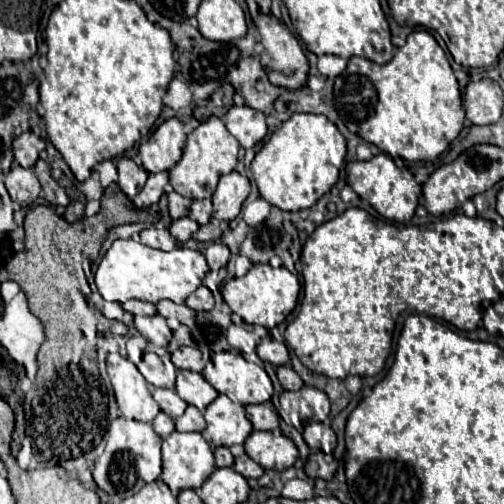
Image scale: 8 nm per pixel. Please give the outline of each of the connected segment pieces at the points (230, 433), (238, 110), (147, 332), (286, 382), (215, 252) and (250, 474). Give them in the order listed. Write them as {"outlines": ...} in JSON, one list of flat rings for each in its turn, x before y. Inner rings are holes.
{"outlines":[[[220,394,204,412,206,418,206,438,218,446,234,446,244,444,248,434,252,432,252,424,246,418,244,406,230,402,224,394]],[[232,106,222,118,228,132,240,142,242,148,254,148,268,132,266,116,250,106]],[[156,314,156,316,134,316,134,326,154,346,168,346,170,338,172,338,172,330,168,328,166,320,160,314]],[[290,364,280,366,280,368,276,370,276,374,278,374,278,380,280,380,280,384,282,384,284,390,300,390,300,388,304,386,302,380,300,380,300,376,292,370]],[[214,242,214,244,210,244,206,248,206,260,208,260,212,270,218,270,218,268,226,266,228,258,230,258,230,250,224,244,220,244,220,242]],[[238,456,236,458,236,464,234,464,234,470,240,472,244,478,260,478,264,474,264,468,260,464,256,464,250,456]]]}

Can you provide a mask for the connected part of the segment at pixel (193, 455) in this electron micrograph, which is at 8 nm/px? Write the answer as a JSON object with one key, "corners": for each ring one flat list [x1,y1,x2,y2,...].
{"corners":[[174,432,162,444,162,480,172,494,192,488,198,490,216,470,210,444,200,432]]}

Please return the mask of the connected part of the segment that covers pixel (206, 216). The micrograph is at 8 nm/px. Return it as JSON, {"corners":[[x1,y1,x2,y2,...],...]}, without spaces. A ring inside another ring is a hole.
{"corners":[[211,199,194,200,188,218,196,220,200,226,208,224,208,220,212,217,212,201]]}

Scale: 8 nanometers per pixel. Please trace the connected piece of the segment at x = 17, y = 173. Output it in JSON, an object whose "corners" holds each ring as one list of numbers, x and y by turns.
{"corners":[[20,166,14,168,14,170,10,170,10,174,6,176,4,184,6,184,6,190,10,192,12,200,16,200,18,190,28,190,28,192,30,192,28,204,34,202,34,200,38,198,38,194,40,194,40,182,38,182,36,174,34,174,32,170,24,170,24,168,20,168]]}

